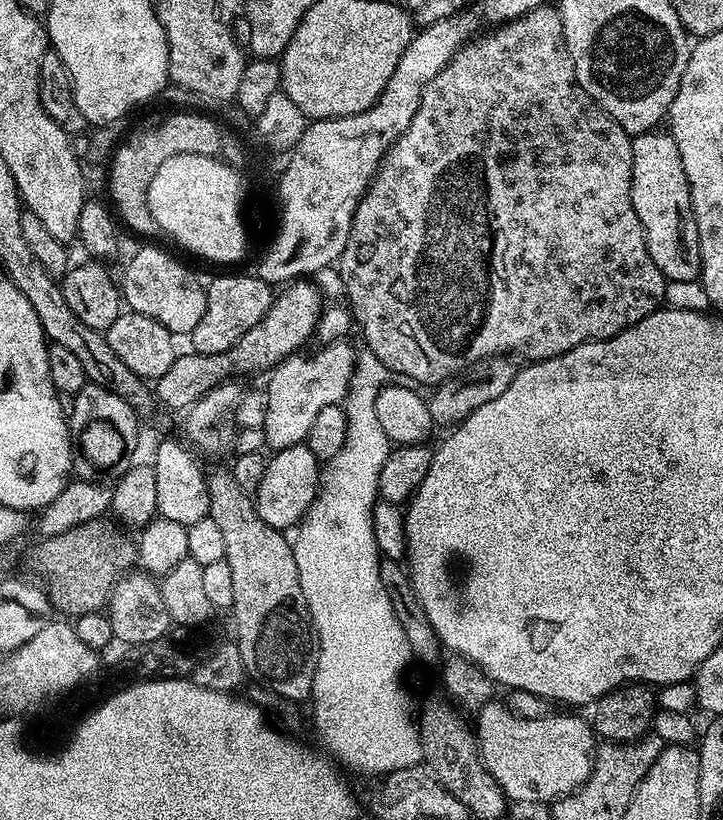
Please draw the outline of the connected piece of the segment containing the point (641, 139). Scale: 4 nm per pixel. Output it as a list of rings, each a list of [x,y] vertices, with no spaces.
[[[660,131],[632,136],[634,210],[638,214],[638,222],[642,222],[644,244],[650,258],[654,266],[658,266],[665,281],[694,280],[700,275],[700,251],[690,186],[682,166],[682,154],[678,154],[678,142],[667,131]]]

